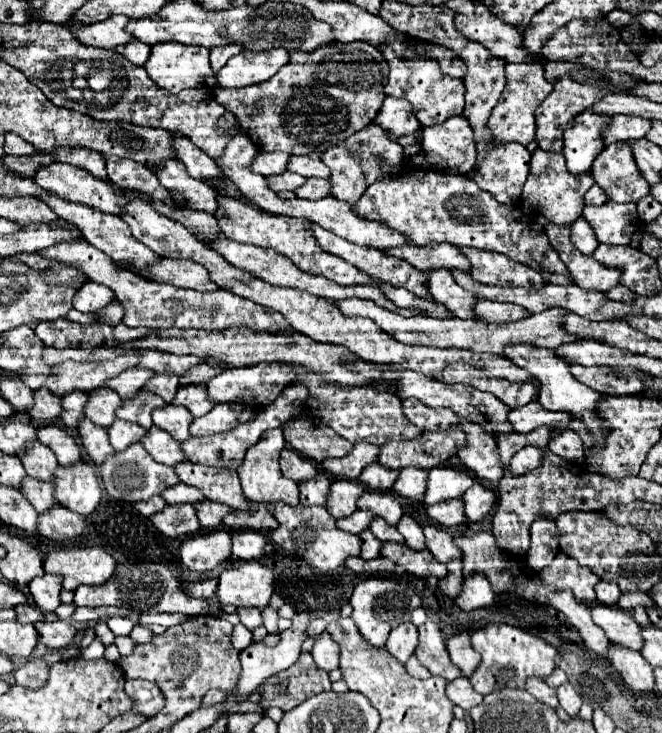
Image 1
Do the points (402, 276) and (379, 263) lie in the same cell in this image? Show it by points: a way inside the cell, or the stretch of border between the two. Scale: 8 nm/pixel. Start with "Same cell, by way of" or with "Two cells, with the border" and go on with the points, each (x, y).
Same cell, by way of (389, 275)

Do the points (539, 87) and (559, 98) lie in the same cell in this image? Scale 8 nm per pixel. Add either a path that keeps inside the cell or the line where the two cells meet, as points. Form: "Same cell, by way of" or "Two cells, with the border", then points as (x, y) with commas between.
Two cells, with the border (534, 141), (533, 115), (554, 88), (552, 82), (546, 80), (543, 67)

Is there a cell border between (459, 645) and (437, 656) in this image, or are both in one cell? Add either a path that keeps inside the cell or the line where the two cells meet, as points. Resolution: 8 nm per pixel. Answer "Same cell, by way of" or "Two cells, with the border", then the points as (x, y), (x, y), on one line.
Two cells, with the border (446, 639), (447, 650), (451, 662), (453, 662), (453, 664), (455, 664), (455, 666), (457, 666), (459, 670), (461, 670), (462, 677)

